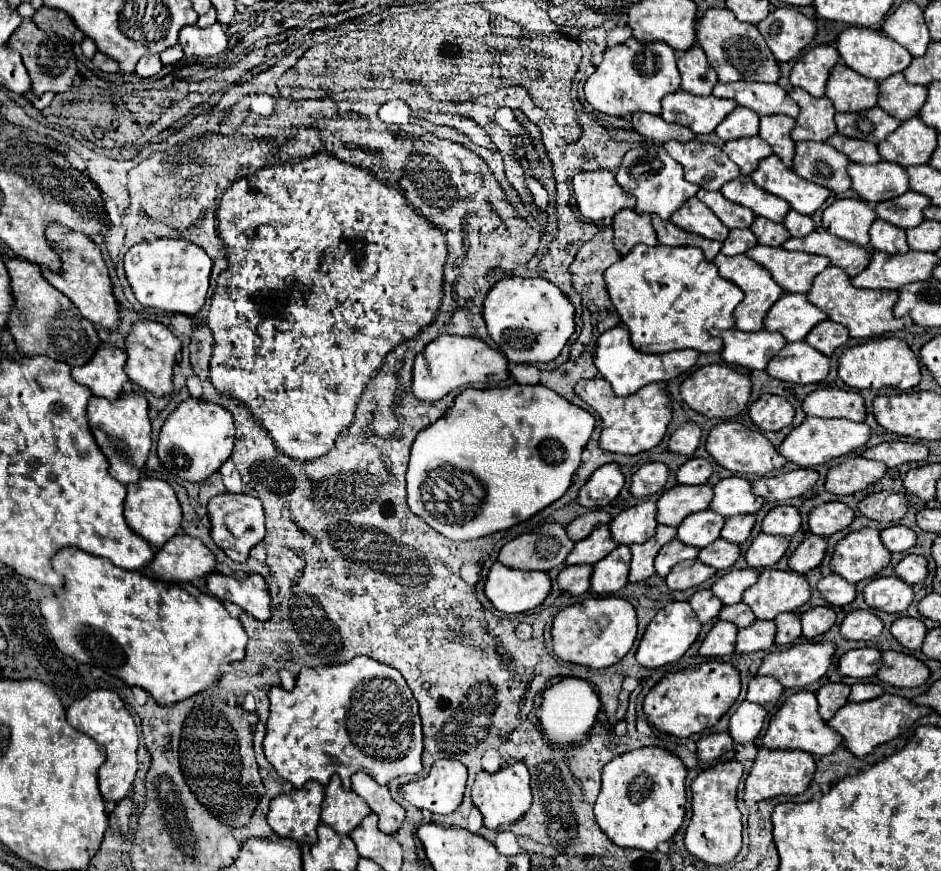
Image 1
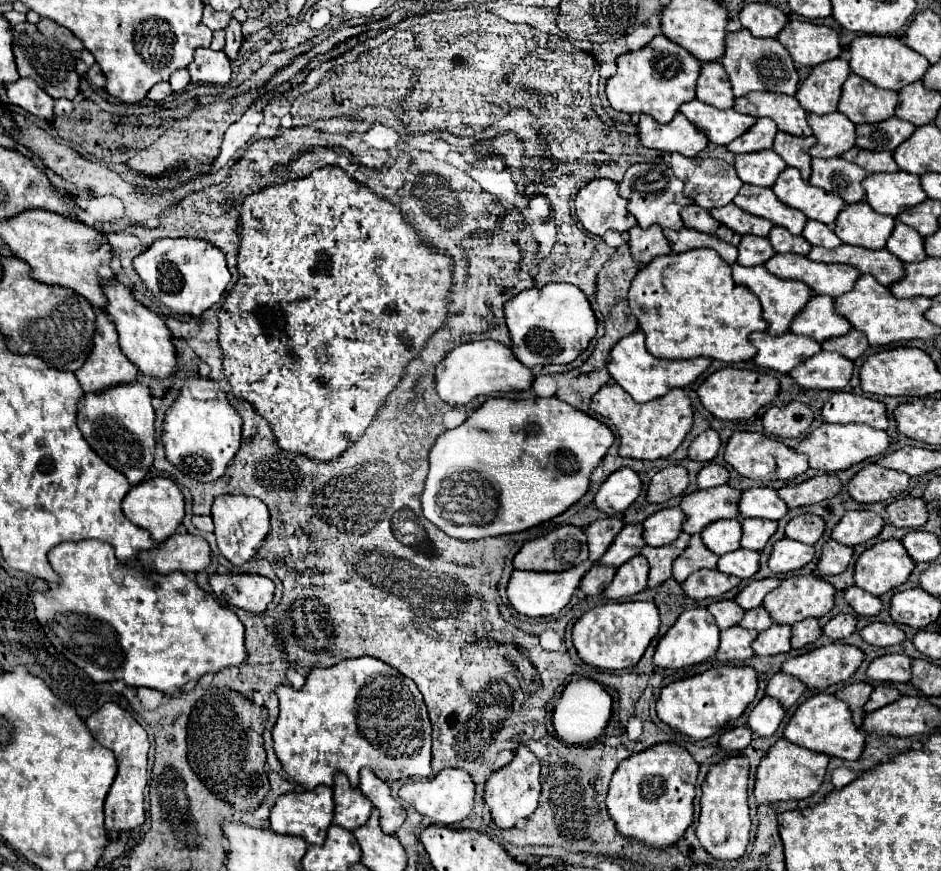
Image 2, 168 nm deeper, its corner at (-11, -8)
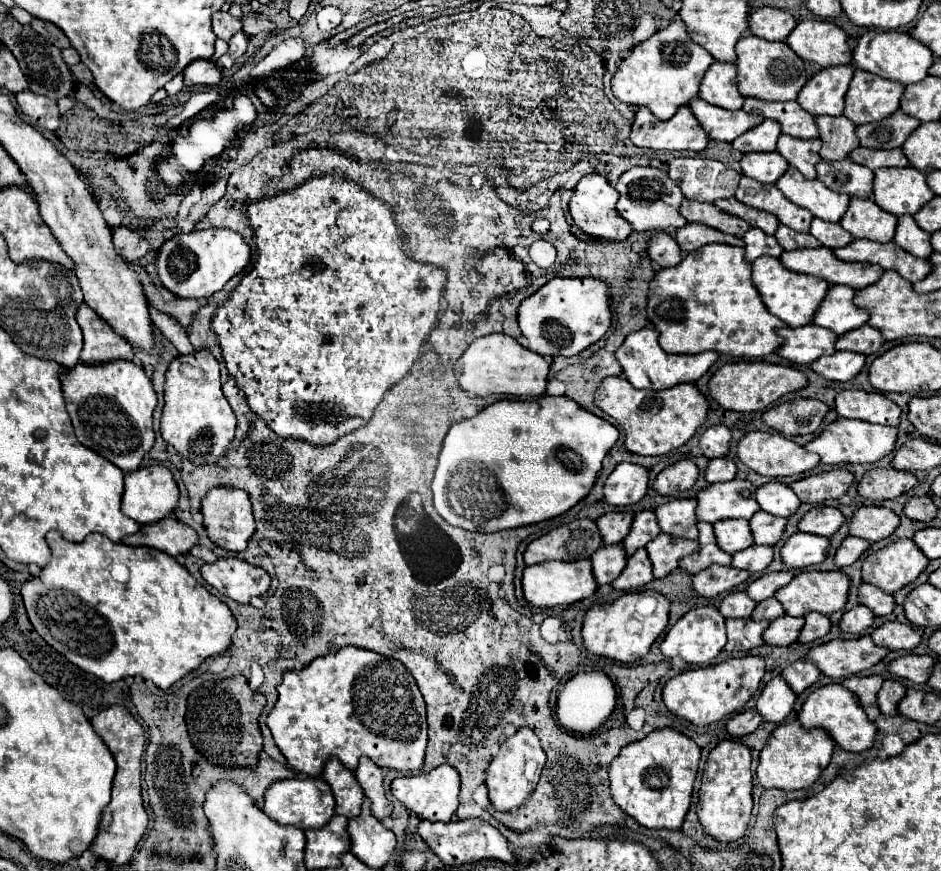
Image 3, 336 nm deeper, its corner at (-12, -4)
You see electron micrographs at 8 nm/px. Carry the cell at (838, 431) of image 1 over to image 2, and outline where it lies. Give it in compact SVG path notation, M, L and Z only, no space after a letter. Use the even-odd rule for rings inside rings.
M824 422L806 440L802 440L796 450L808 456L810 468L820 470L820 472L838 472L854 464L860 464L868 458L880 456L888 448L888 444L890 444L890 438L886 432L870 428L866 424L828 424Z

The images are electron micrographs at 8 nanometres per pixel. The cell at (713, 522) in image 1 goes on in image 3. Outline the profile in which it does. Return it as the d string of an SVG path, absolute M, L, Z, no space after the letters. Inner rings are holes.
M727 519L723 522L715 522L713 530L715 530L719 548L729 554L753 544L753 538L749 534L751 532L749 522L745 519Z

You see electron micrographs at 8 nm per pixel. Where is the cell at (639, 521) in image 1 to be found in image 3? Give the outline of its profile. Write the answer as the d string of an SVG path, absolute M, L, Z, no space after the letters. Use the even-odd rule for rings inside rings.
M671 500L655 510L661 532L675 538L697 538L695 500Z

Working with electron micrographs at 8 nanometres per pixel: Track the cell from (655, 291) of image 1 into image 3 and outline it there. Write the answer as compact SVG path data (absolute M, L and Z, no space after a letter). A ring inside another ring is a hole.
M707 244L703 248L697 248L693 252L689 252L687 256L683 256L683 260L677 264L677 266L671 266L671 268L661 268L653 280L649 282L649 304L647 304L647 316L649 316L649 322L659 330L659 346L669 352L669 354L699 354L699 352L707 352L707 350L715 350L719 354L727 354L727 356L735 356L735 358L763 358L771 352L777 350L779 346L779 338L775 338L775 328L781 328L785 326L777 316L769 314L765 304L761 302L759 298L759 292L757 288L753 286L751 282L751 264L745 262L745 254L743 254L743 248L737 248L737 246L727 246L727 244Z

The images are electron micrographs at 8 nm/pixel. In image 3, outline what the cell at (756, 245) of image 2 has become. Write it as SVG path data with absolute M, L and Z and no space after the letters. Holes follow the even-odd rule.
M749 228L747 234L743 236L745 240L745 260L753 262L759 256L773 256L779 258L781 256L781 246L777 244L775 236L767 236L763 230L759 228Z

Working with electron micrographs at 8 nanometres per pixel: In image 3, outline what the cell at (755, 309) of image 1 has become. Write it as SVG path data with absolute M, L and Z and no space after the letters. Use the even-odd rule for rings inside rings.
M771 256L757 258L751 264L751 268L753 268L753 284L755 284L755 288L757 288L763 304L767 306L767 310L773 316L781 318L791 328L809 324L813 312L817 310L817 306L821 304L821 300L825 298L825 294L829 290L829 284L823 282L823 280L819 280L817 276L791 272L791 270L783 268L777 258L771 258Z

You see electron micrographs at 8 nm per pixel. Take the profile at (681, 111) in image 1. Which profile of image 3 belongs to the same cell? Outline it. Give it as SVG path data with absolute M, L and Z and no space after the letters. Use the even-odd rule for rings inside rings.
M693 98L689 102L691 112L703 126L703 130L709 134L711 140L721 142L733 142L743 132L751 130L753 126L763 122L763 116L759 114L747 114L743 110L725 110L719 106L713 106L701 98Z

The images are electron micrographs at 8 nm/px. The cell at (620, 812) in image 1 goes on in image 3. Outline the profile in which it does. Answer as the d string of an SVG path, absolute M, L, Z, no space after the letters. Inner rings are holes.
M671 728L655 730L643 740L625 746L611 762L609 782L613 802L645 828L679 830L691 806L697 766L699 746L691 738Z

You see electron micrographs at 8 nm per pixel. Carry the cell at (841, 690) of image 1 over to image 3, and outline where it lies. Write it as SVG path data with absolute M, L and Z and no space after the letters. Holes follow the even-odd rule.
M851 676L851 678L843 680L843 686L857 696L857 700L863 706L869 720L877 720L877 716L879 716L875 696L877 696L881 684L883 684L881 676Z

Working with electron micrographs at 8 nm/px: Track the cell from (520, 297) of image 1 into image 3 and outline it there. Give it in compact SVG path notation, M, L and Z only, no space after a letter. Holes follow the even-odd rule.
M553 278L519 306L519 328L527 340L527 348L541 356L575 356L595 344L611 326L609 292L605 282L591 278Z

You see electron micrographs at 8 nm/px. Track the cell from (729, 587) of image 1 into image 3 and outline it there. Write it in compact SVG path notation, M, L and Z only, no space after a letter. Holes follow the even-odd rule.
M767 572L749 584L747 594L751 600L763 602L763 600L771 598L781 586L789 584L793 580L793 576L795 576L793 572Z

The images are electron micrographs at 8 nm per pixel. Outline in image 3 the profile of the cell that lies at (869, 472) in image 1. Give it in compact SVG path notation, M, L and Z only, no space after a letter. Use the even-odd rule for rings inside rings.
M873 468L857 484L857 492L873 502L897 498L911 490L917 484L917 478L911 472L895 468Z

